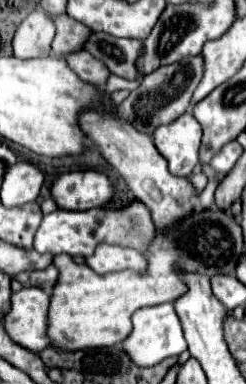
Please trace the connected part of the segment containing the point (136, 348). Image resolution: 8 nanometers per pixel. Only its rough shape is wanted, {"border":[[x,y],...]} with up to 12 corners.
{"border":[[173,303],[143,307],[123,349],[153,367],[187,351]]}

